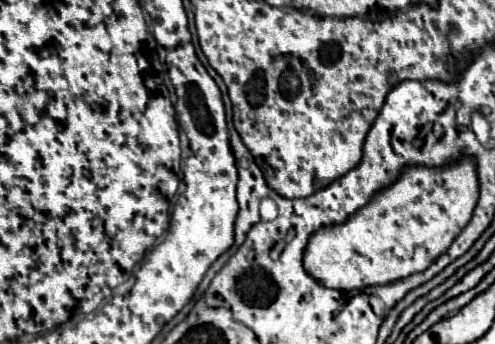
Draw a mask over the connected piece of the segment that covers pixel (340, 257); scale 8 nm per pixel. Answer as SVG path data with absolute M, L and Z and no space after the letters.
M461 156L459 160L455 160L453 164L445 164L445 166L437 166L437 168L429 168L429 166L405 166L399 172L399 178L387 186L381 188L363 208L359 208L355 214L351 214L343 224L331 224L331 226L321 226L317 232L313 232L309 236L309 242L305 246L303 252L303 268L309 276L313 276L321 286L325 288L333 288L333 290L363 290L369 286L383 286L383 284L391 284L399 278L407 278L413 272L423 272L427 270L443 252L447 252L447 248L451 246L451 242L457 238L457 234L467 226L467 222L473 216L475 204L479 200L479 178L477 178L477 162L471 156Z

